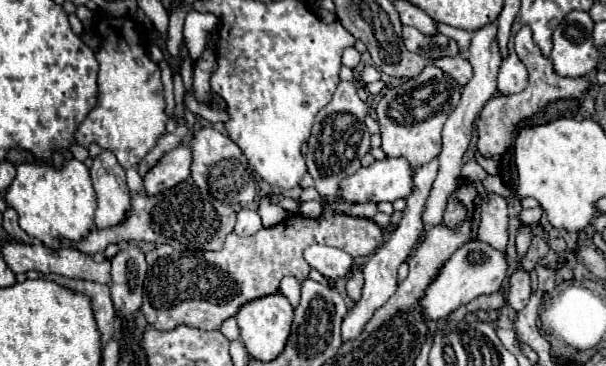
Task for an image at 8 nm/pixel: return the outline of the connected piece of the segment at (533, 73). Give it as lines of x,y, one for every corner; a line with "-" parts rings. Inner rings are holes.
522,26
520,32
516,34
516,54
520,56
520,60
526,64
528,74
530,74
530,84
524,92
514,94
514,96
504,96
504,94
496,94
482,110
480,110
480,118
478,118
478,150
482,156
494,158
498,160
510,146
514,140
514,130
518,126
520,120
544,110
550,102
554,100
562,100
562,98
580,98
582,94
586,94
590,90
590,80
588,78
564,78
558,76
554,72
554,66
550,64
550,58
542,56
540,48
534,44
532,40
532,32
530,28

